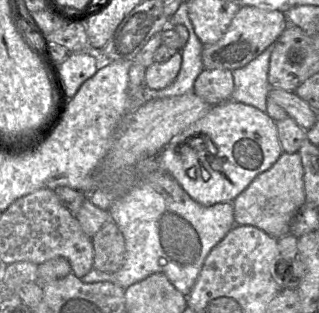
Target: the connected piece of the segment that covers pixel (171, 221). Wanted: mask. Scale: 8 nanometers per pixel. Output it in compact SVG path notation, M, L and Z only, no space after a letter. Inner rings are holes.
M159 169L138 176L136 182L123 195L113 201L108 211L110 220L118 226L124 236L124 264L113 273L92 268L81 278L81 281L83 283L111 282L127 289L130 285L151 274L163 273L184 296L188 296L192 290L211 249L236 225L231 202L203 206L194 201L172 176Z

